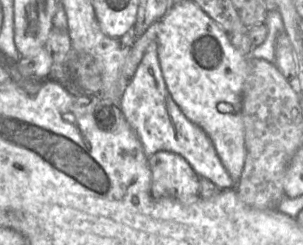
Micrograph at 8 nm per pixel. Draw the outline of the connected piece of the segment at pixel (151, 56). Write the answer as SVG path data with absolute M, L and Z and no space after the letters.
M151 42L129 80L120 100L120 109L140 140L147 158L158 151L182 156L200 178L212 181L220 190L235 188L236 183L224 168L208 135L188 120L172 99L164 81L157 53L157 42Z

